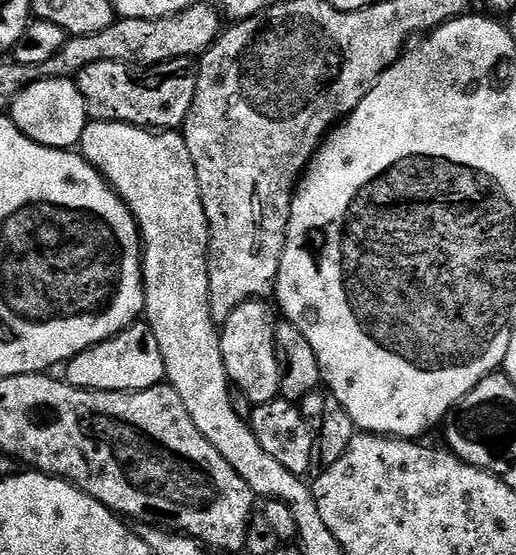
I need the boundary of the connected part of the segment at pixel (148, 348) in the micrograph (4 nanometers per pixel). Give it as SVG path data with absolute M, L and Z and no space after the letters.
M136 323L123 329L115 337L105 339L85 351L81 351L72 361L66 362L65 380L68 385L78 389L92 389L93 391L109 391L110 393L140 393L146 389L152 389L155 385L164 384L167 372L165 371L165 359L161 359L161 346L157 343L157 335L146 323Z

